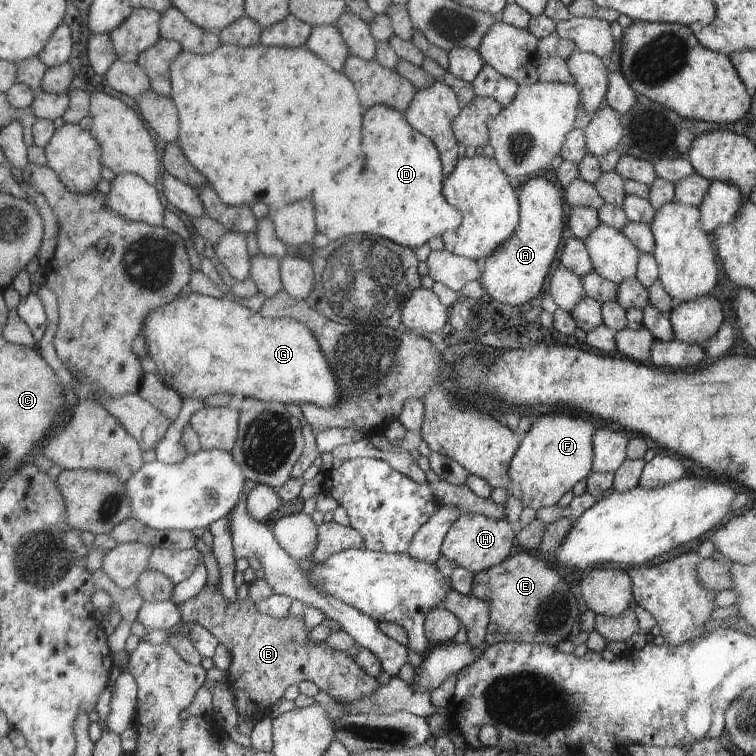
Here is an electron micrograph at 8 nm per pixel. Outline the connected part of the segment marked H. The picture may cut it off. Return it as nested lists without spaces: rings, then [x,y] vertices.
[[[462,513],[447,530],[441,554],[454,560],[458,566],[479,573],[508,559],[512,546],[514,546],[514,530],[508,519],[495,519],[480,513]]]

